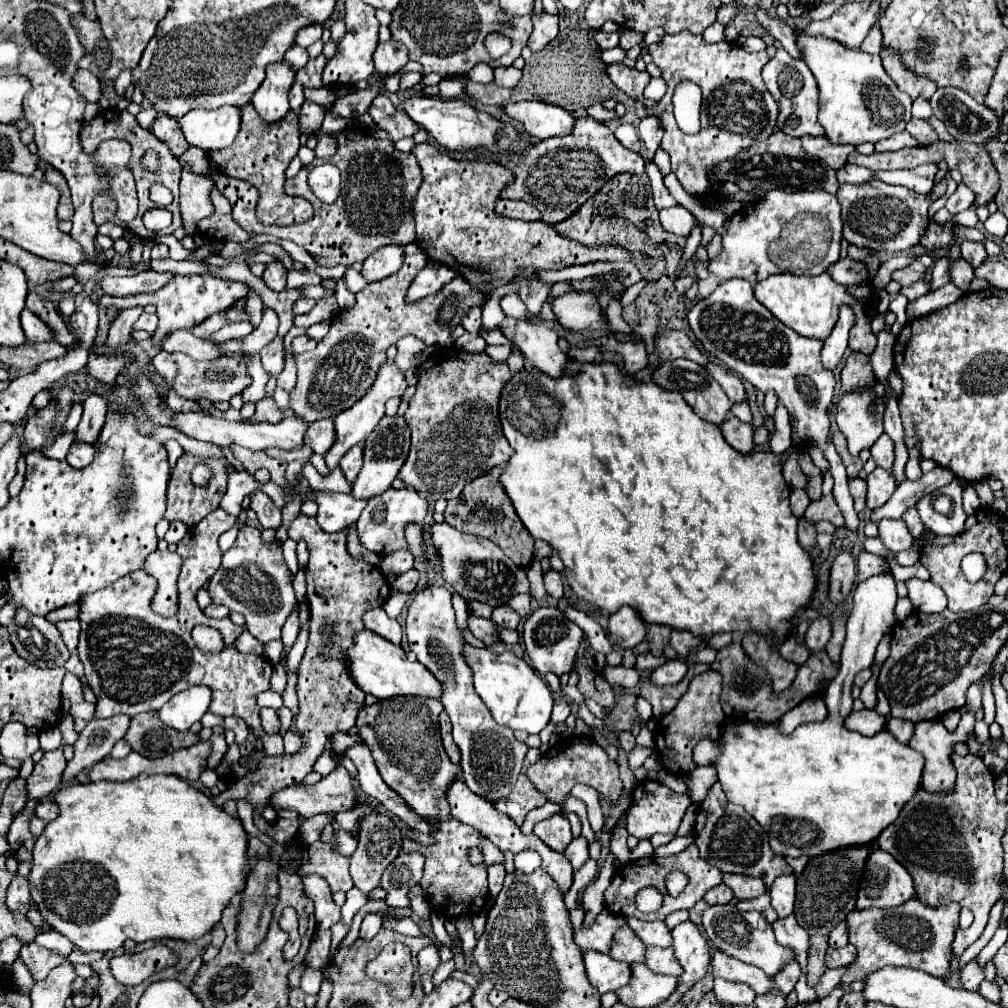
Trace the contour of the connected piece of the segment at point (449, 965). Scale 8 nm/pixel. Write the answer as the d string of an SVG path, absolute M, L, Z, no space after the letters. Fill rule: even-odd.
M453 959L441 963L433 975L434 986L438 986L443 980L450 977L450 974L455 970L455 962Z

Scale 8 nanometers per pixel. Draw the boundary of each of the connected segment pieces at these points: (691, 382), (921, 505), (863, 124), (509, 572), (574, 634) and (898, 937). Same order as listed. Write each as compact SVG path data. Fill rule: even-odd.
M685 358L663 362L655 370L653 382L659 384L659 386L663 386L663 388L667 388L667 390L677 390L699 418L703 418L707 422L713 422L717 426L721 426L725 422L727 412L733 406L733 402L727 398L727 394L723 392L723 388L711 378L711 374L707 374L707 370L703 370L703 366L699 366L699 364L691 362L691 360L685 360Z
M949 482L947 486L939 488L935 494L929 494L917 502L919 516L927 530L933 530L937 536L961 536L963 534L967 514L963 512L963 506L961 506L961 490L963 490L961 482ZM943 496L949 500L947 512L939 512L935 508L935 502Z
M795 28L795 42L801 54L801 60L811 68L817 84L819 84L819 124L825 130L825 138L835 144L863 144L863 142L879 142L897 132L905 130L905 124L911 120L911 98L903 94L895 82L887 76L881 66L881 58L873 54L865 54L861 50L847 50L841 42L819 36L805 34L803 28Z
M433 522L429 526L429 536L431 536L431 544L435 548L435 554L439 558L439 564L441 564L443 580L465 600L469 600L469 602L477 600L477 602L497 608L501 604L509 604L509 600L515 594L529 592L529 580L527 580L525 570L515 566L503 554L503 550L499 550L499 546L495 546L487 538L459 532L445 522L441 522L441 524Z
M541 606L541 608L533 610L523 624L525 652L529 654L531 664L539 674L553 672L553 674L561 676L561 674L571 672L575 666L575 658L577 658L581 638L583 638L581 628L553 606Z
M917 898L907 900L897 908L867 908L867 910L853 910L847 914L849 922L849 942L857 948L857 958L847 968L847 976L843 978L845 984L855 980L863 980L867 974L883 968L883 966L905 966L923 970L937 978L949 978L949 962L951 942L955 930L959 928L959 904L943 904L943 906L925 906Z

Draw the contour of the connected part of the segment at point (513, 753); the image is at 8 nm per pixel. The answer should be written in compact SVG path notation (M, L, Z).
M431 586L417 594L407 614L407 640L411 652L417 654L417 660L441 682L443 694L441 704L453 722L453 740L461 750L461 770L463 782L475 794L497 802L507 798L517 782L517 776L527 754L527 746L517 742L513 730L499 726L491 712L485 708L483 700L473 688L473 674L463 656L463 634L455 624L455 612L451 606L451 590Z

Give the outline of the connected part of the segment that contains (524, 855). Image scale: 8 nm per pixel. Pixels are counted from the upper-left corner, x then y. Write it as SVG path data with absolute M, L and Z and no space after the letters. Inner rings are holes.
M523 850L515 854L515 868L525 874L533 872L535 868L539 868L539 854L535 850Z

